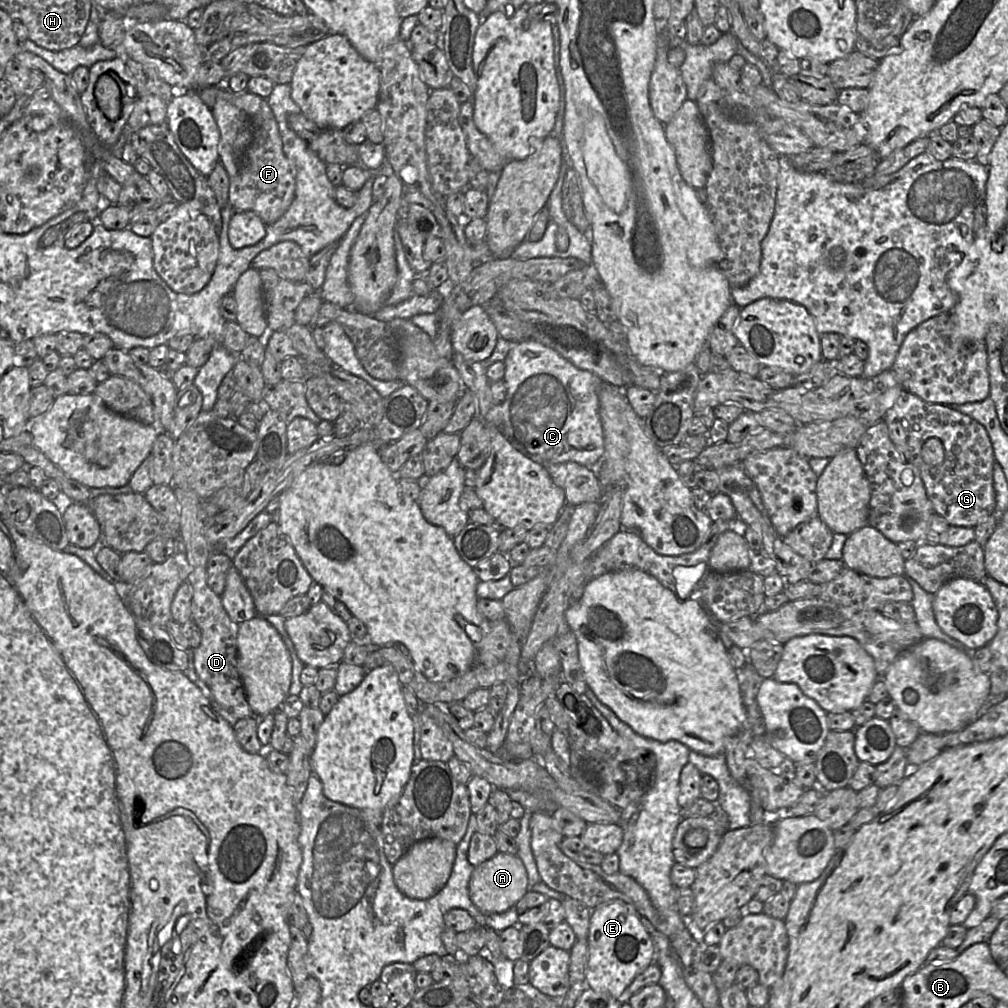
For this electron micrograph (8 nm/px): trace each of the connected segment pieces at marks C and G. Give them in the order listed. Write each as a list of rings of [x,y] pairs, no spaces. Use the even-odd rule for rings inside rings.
[[[523,340],[512,343],[512,346],[503,362],[505,365],[503,380],[505,382],[507,392],[505,400],[499,405],[502,413],[502,432],[508,441],[523,455],[540,464],[542,464],[543,461],[551,463],[572,461],[587,467],[598,465],[604,454],[604,434],[599,414],[598,397],[598,391],[603,381],[594,373],[577,368],[557,351],[541,344],[540,342],[536,342],[535,340]]]
[[[902,390],[882,420],[887,424],[890,438],[900,453],[919,469],[934,512],[942,516],[950,526],[974,528],[995,512],[993,467],[996,460],[989,435],[982,424],[951,406],[924,401],[906,390]],[[932,437],[938,438],[944,447],[944,460],[939,465],[929,465],[923,461],[921,456],[924,442]]]

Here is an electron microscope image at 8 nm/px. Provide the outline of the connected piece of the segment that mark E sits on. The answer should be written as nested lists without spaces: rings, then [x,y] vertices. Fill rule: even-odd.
[[[623,900],[604,902],[591,910],[587,936],[587,987],[619,999],[633,979],[654,962],[654,945],[635,907]]]

